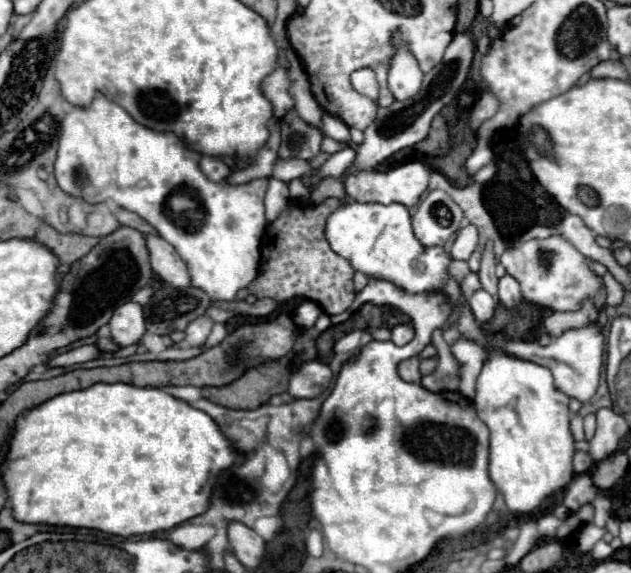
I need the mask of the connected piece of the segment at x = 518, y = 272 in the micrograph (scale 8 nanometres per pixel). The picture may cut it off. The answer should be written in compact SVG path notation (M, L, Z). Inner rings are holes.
M562 235L532 239L518 249L506 249L500 263L520 283L526 301L552 311L574 311L580 307L582 299L592 297L600 287L596 273L586 267L586 257Z

